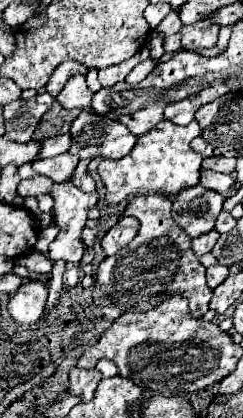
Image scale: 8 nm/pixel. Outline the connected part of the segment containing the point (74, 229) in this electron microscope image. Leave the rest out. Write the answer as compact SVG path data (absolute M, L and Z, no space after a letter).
M72 181L56 183L50 191L54 197L54 217L60 233L50 243L50 261L78 263L82 259L80 231L86 225L86 211L96 205L98 193L82 193Z

